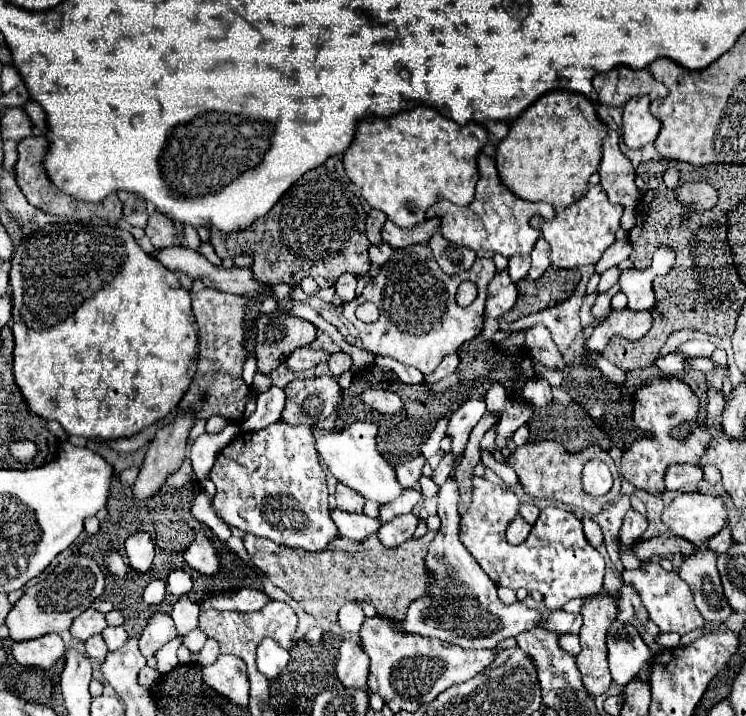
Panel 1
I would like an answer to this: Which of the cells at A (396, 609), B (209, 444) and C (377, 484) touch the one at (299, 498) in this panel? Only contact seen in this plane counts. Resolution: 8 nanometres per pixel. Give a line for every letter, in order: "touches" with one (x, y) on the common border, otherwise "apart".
A: touches (290, 546)
B: touches (221, 449)
C: touches (314, 442)

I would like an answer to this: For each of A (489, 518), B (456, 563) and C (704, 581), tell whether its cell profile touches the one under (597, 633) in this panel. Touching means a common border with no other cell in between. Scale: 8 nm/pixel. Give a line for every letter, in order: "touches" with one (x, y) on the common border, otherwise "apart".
A: touches (593, 593)
B: touches (581, 623)
C: apart

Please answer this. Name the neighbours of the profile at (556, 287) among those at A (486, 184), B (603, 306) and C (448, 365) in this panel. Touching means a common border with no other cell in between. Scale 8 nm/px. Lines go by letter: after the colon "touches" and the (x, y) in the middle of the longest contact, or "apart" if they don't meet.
A: apart
B: apart
C: apart

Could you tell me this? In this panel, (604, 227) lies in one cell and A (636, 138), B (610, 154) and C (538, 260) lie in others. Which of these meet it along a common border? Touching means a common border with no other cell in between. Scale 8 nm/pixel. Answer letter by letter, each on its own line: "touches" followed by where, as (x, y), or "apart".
A: apart
B: touches (608, 198)
C: touches (549, 248)

